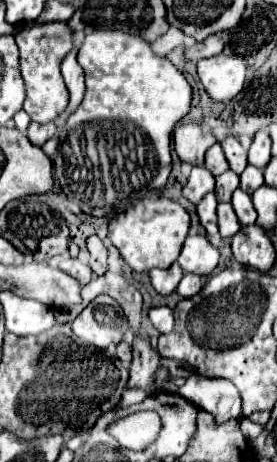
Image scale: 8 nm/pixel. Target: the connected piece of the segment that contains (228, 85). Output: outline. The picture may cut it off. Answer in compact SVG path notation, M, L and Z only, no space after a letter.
M216 55L198 61L198 77L214 101L234 99L246 81L246 63L240 55Z

